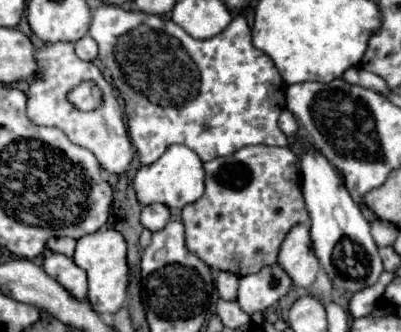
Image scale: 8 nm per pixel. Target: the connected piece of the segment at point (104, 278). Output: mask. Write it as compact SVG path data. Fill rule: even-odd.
M113 228L93 232L91 236L83 236L77 240L77 248L73 254L73 262L87 272L89 282L89 304L97 314L115 314L127 296L129 284L129 268L127 268L127 246L123 236Z

